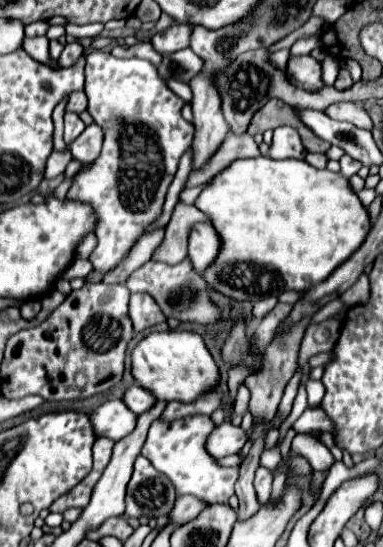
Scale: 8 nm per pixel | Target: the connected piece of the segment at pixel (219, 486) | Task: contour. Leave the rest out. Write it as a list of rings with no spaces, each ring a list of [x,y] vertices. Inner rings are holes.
[[[207,415],[183,417],[177,421],[155,419],[141,451],[141,455],[147,457],[157,471],[165,473],[173,481],[177,495],[195,495],[211,505],[227,503],[227,499],[235,493],[233,485],[239,477],[237,467],[219,467],[215,459],[205,451],[205,439],[213,427],[215,423]]]

